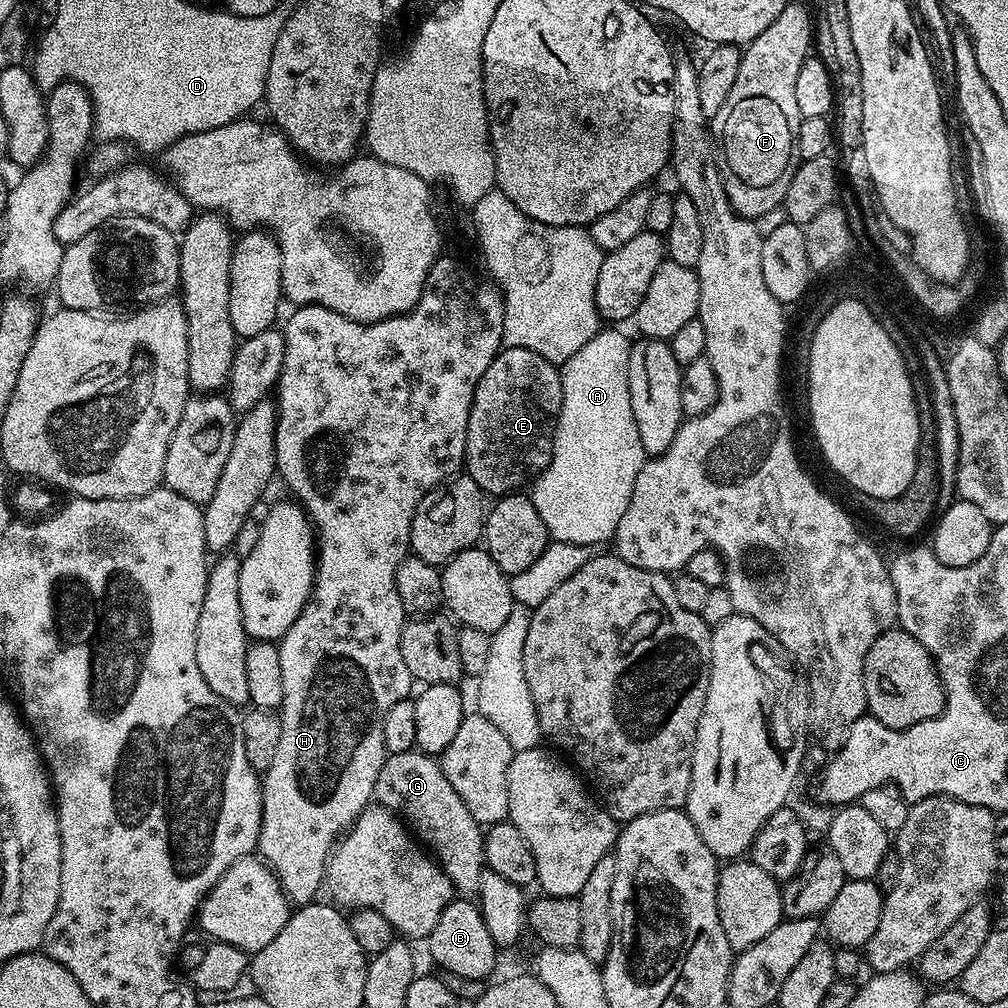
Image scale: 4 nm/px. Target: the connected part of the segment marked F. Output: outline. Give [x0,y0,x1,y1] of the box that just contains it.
[710,3,814,218]

